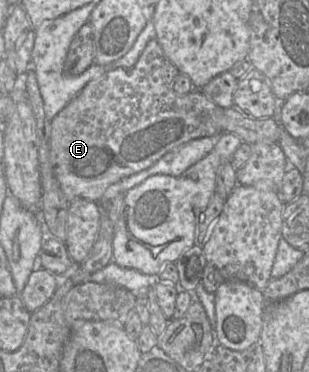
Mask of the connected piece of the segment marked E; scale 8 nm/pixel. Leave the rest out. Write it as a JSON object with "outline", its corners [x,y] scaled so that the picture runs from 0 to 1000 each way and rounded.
{"outline":[[[498,102],[476,116],[424,185],[375,183],[294,215],[165,323],[162,435],[220,543],[249,532],[317,543],[356,497],[482,452],[583,390],[722,358],[725,290],[680,272],[647,239],[621,239],[599,255],[570,250],[528,210],[531,167],[534,145]]]}

